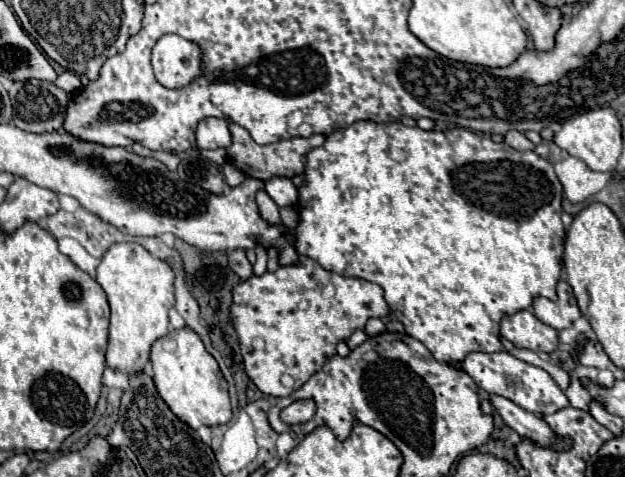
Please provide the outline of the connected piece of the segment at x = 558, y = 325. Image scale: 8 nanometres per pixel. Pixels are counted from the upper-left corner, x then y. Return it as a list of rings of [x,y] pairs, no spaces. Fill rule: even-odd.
[[[564,280],[558,282],[556,294],[558,294],[556,302],[546,300],[546,298],[536,298],[534,314],[538,316],[538,320],[552,326],[554,330],[564,330],[564,328],[570,328],[574,324],[574,320],[578,320],[582,314],[574,302],[572,288]]]

